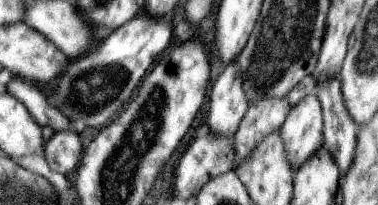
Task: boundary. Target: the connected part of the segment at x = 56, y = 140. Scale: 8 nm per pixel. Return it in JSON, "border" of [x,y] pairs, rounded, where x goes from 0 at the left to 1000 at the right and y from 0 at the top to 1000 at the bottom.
{"border":[[[188,634],[143,644],[119,693],[114,776],[138,839],[172,859],[201,824],[220,741],[206,659]]]}

